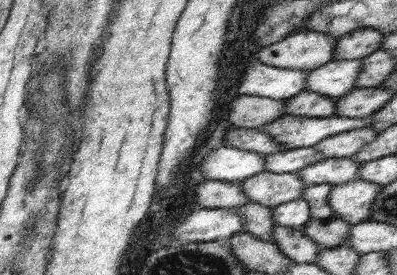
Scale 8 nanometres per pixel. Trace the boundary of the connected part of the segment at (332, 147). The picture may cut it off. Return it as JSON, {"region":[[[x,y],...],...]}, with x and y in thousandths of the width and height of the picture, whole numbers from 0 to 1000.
{"region":[[[937,462],[902,465],[882,480],[861,480],[846,495],[816,502],[791,535],[816,564],[816,575],[882,575],[902,560],[922,524],[942,516],[955,480]]]}

